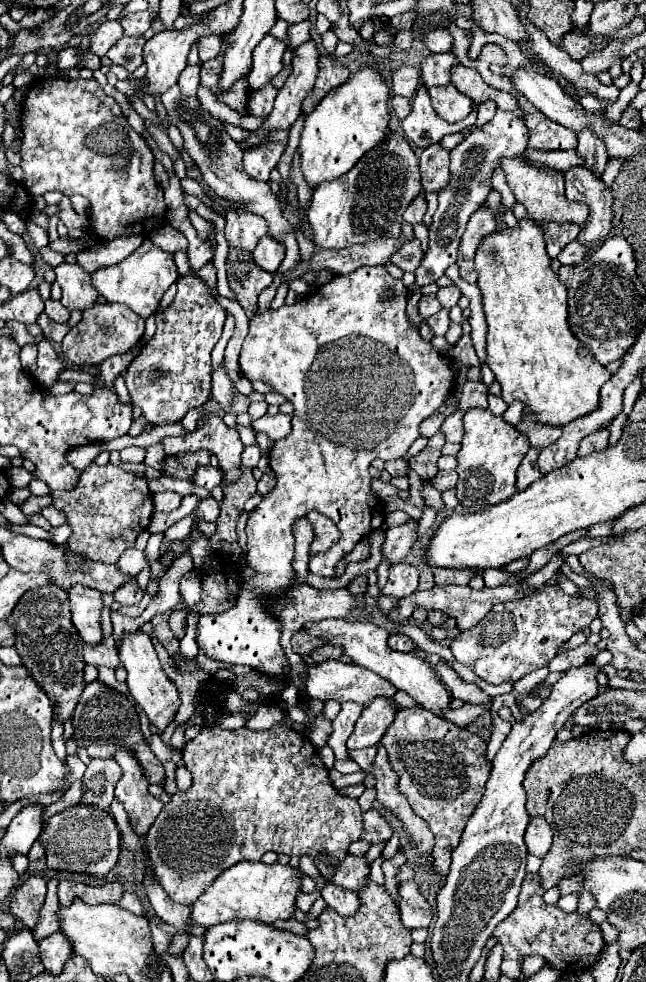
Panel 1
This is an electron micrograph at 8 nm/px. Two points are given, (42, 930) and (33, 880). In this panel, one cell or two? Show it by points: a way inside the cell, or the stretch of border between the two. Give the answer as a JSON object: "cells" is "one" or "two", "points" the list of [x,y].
{"cells":"two","points":[[31,930],[33,930],[36,927],[36,925],[38,925],[39,913],[42,909],[42,906],[44,905],[47,895],[47,882]]}

